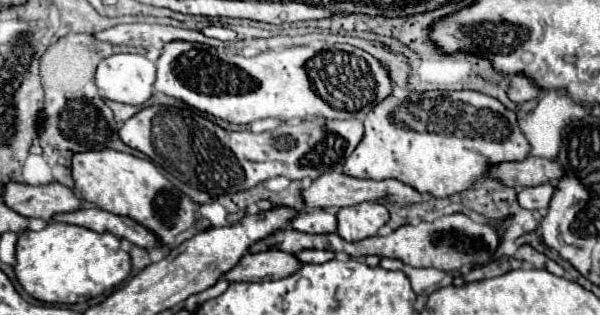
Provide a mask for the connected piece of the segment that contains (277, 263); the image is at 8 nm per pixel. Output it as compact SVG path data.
M267 250L259 254L245 254L241 262L225 274L229 282L263 282L287 278L299 272L303 262L283 250Z

